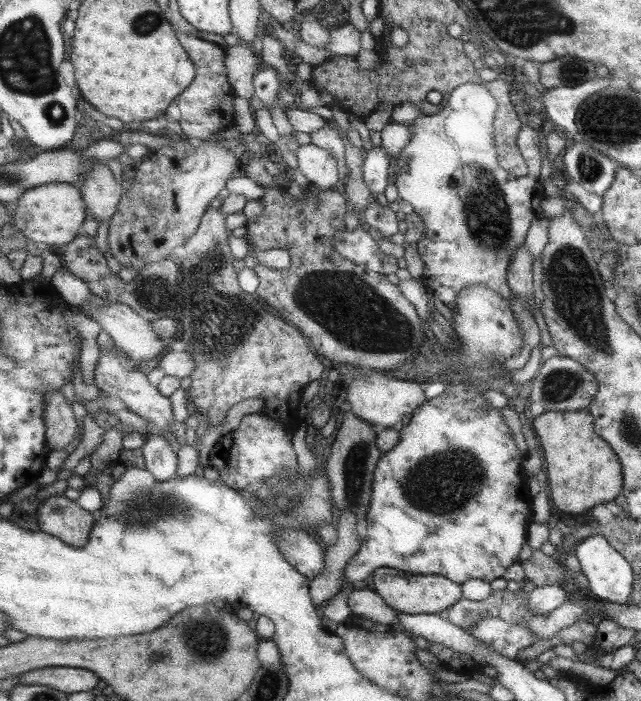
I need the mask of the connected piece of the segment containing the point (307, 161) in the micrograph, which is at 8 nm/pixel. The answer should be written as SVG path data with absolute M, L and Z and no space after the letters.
M313 143L298 146L294 152L297 173L318 190L339 187L338 162L331 153Z

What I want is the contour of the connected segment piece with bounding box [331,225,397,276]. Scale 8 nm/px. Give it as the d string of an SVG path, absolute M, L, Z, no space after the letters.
M358 226L353 230L338 232L333 237L334 249L344 259L349 259L367 270L379 274L391 274L397 270L396 256L385 255L379 251L376 240L373 240L365 226Z

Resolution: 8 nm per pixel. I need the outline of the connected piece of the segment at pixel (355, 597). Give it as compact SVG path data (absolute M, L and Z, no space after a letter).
M355 588L349 597L347 597L347 605L354 615L362 616L364 619L371 619L374 623L383 623L384 625L393 626L393 628L403 631L396 621L396 613L389 608L384 600L373 590Z

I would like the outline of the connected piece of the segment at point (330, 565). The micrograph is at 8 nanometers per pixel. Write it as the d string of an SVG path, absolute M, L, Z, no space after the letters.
M341 511L338 519L334 524L337 539L324 551L324 568L315 579L309 581L312 603L320 605L320 608L342 589L343 569L360 547L353 514Z

